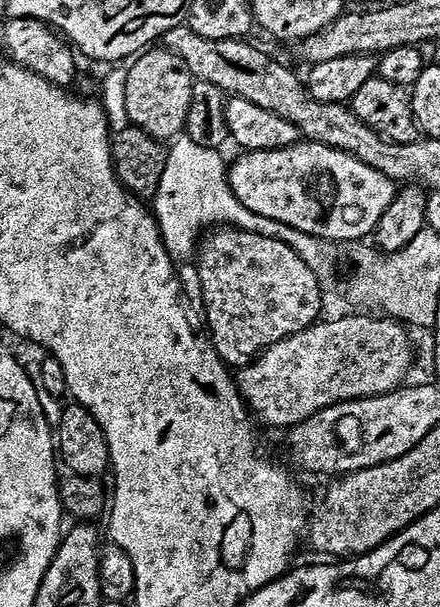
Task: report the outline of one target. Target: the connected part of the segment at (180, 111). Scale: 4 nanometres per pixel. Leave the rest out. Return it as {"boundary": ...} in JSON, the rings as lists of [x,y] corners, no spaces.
{"boundary":[[[148,47],[126,66],[126,70],[125,111],[128,122],[160,139],[174,139],[182,134],[189,115],[193,78],[189,67],[181,63],[181,55],[171,49]]]}

